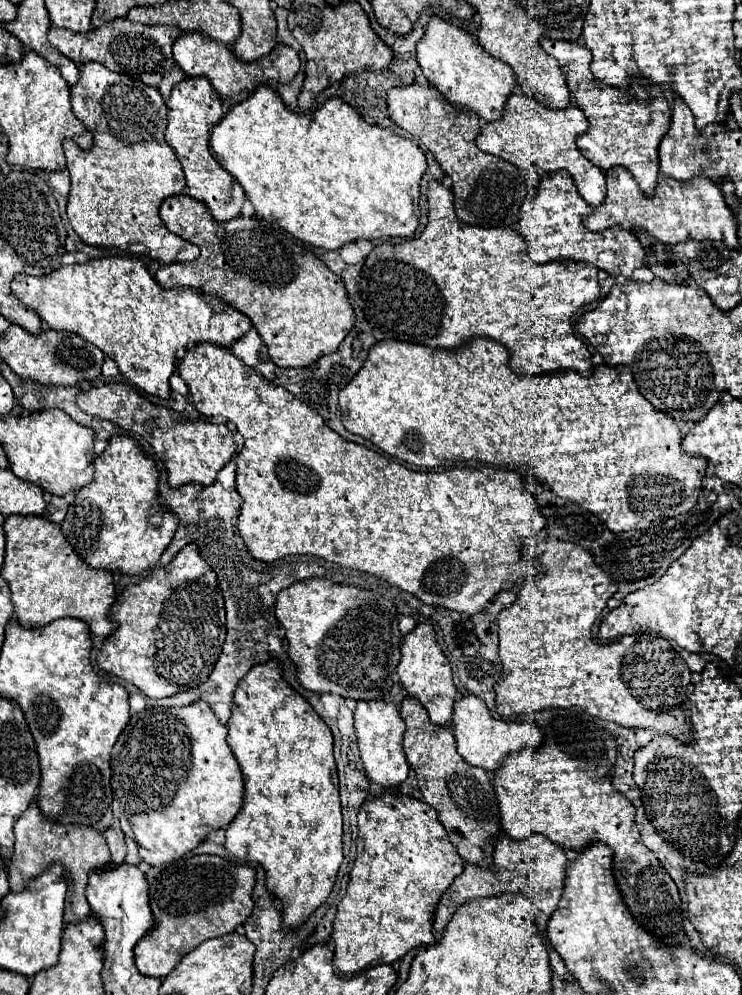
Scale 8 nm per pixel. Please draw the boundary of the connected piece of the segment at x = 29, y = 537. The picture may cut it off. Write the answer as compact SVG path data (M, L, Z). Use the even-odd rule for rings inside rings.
M11 515L5 521L5 535L7 547L1 577L9 583L11 603L21 627L43 627L55 619L73 617L85 621L93 637L105 639L113 631L115 623L107 619L109 607L115 601L111 573L85 567L69 547L61 529L45 517Z

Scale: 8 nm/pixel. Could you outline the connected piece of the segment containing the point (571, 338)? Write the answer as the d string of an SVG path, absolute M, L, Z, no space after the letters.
M431 181L429 183L429 191L427 191L427 201L429 201L429 221L425 231L411 241L403 241L399 245L391 245L391 243L381 243L377 245L369 257L363 263L363 271L361 271L361 299L363 299L363 311L367 321L379 329L383 333L383 337L387 339L395 339L395 341L405 341L405 343L415 343L415 345L425 345L425 347L433 347L433 349L457 349L463 343L475 339L475 337L487 337L493 339L501 345L507 347L511 359L511 371L517 375L543 375L543 373L551 373L557 369L571 369L571 371L579 371L583 377L593 375L593 363L591 363L591 351L587 347L587 343L575 333L575 329L571 327L571 317L577 309L591 305L593 301L599 299L599 285L597 285L597 267L589 267L589 265L577 265L577 263L569 263L567 259L563 261L549 261L549 263L533 263L533 259L529 259L529 255L525 253L525 241L521 237L519 231L515 231L513 227L501 227L501 229L485 229L485 227L473 227L473 225L465 225L457 219L455 215L455 207L453 207L453 193L451 189L443 187L439 181Z

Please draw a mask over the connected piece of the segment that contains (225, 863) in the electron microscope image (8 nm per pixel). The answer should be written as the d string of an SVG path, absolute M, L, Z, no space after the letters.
M193 855L163 867L149 887L155 927L135 947L137 969L147 977L163 979L199 943L233 933L253 909L253 885L255 871L251 867L215 855Z

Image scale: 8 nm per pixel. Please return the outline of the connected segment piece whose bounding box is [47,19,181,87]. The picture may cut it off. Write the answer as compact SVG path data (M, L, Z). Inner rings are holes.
M115 19L113 23L105 23L101 29L91 29L89 35L71 35L71 31L51 29L47 39L55 49L59 49L77 65L97 61L109 71L133 75L149 87L159 87L161 79L175 67L173 43L179 39L179 35L181 29L177 27L149 27L141 23L129 23L129 19Z

